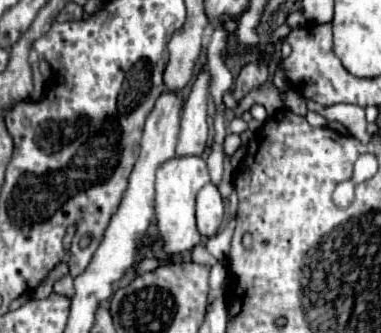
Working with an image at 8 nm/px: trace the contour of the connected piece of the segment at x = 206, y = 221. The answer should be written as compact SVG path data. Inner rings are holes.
M208 183L196 197L196 227L200 235L212 237L218 233L218 227L224 219L226 201L220 197L218 187Z

